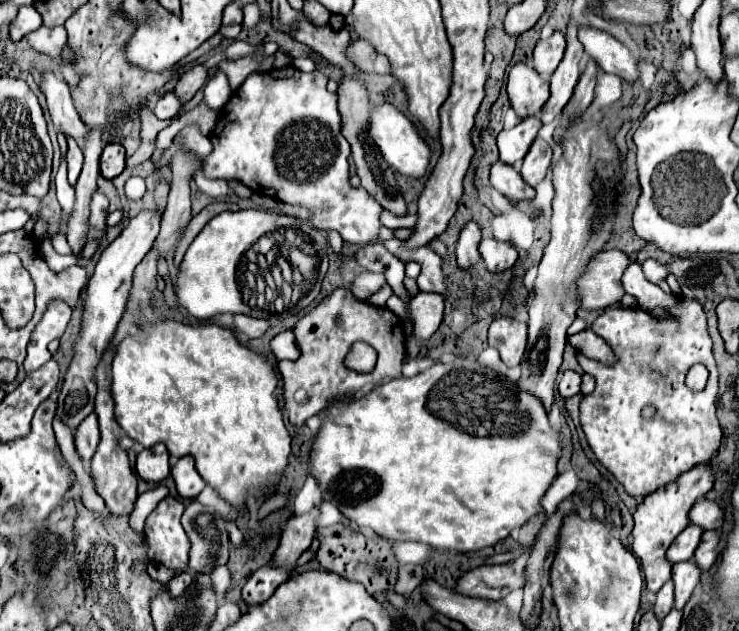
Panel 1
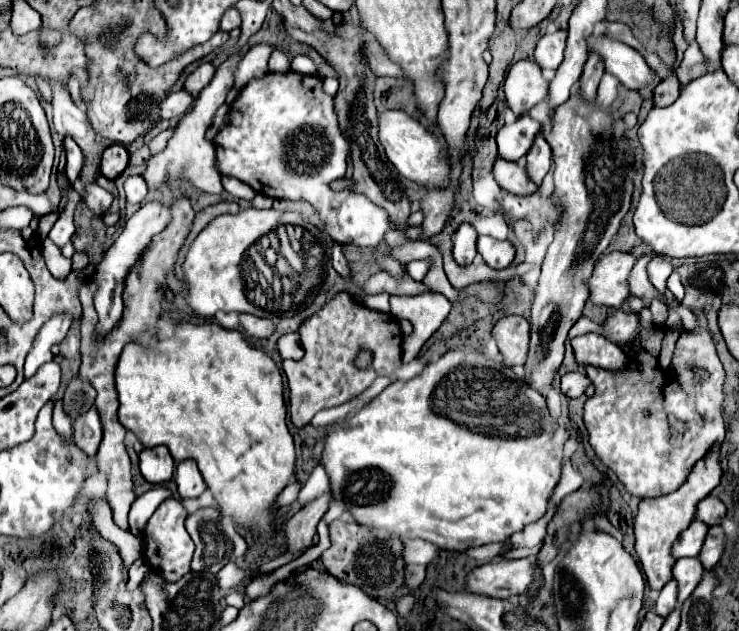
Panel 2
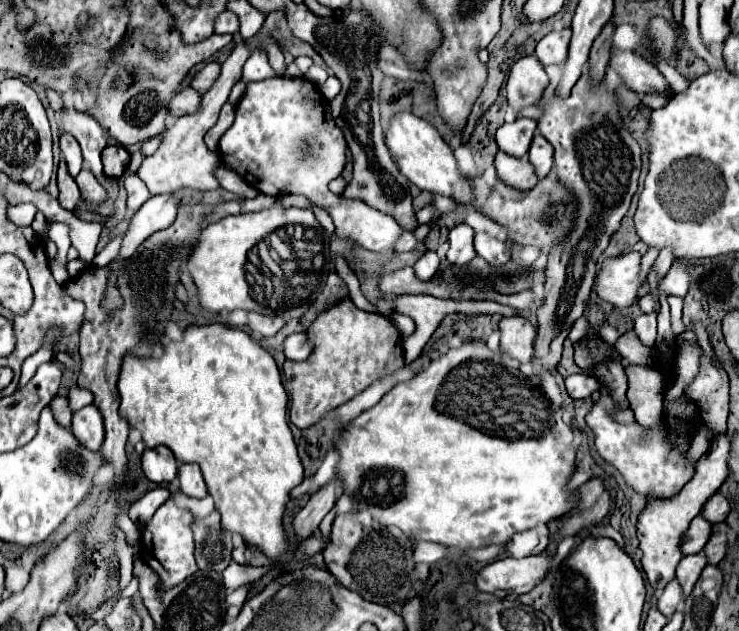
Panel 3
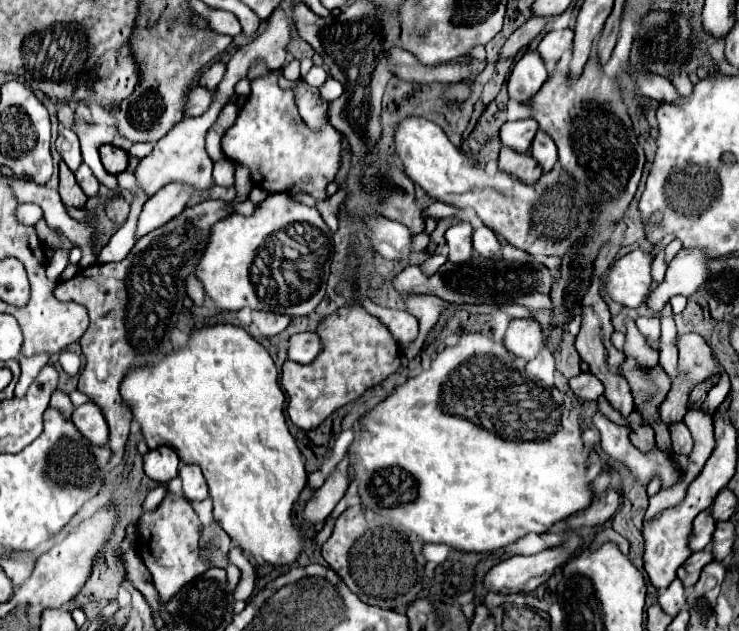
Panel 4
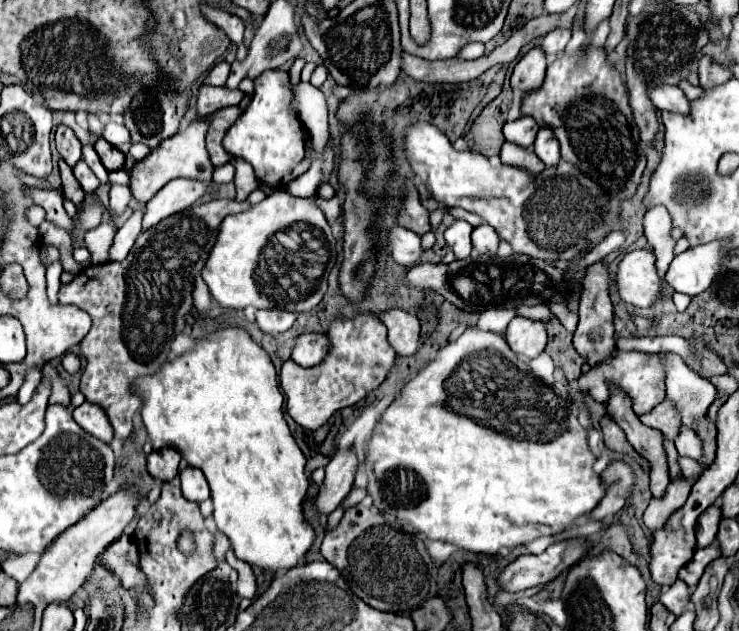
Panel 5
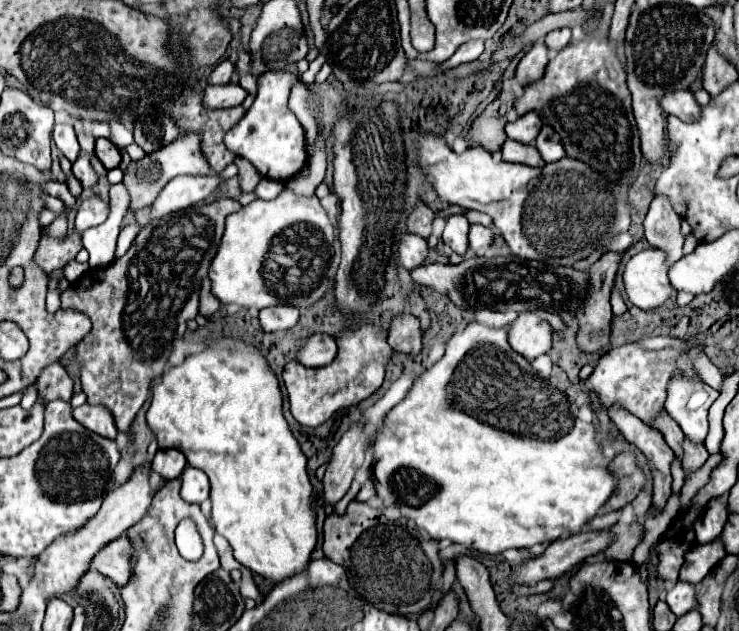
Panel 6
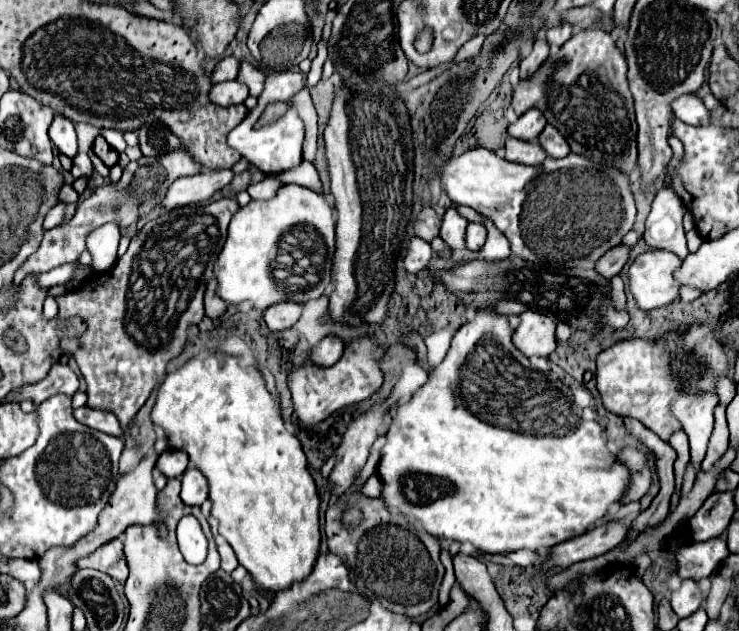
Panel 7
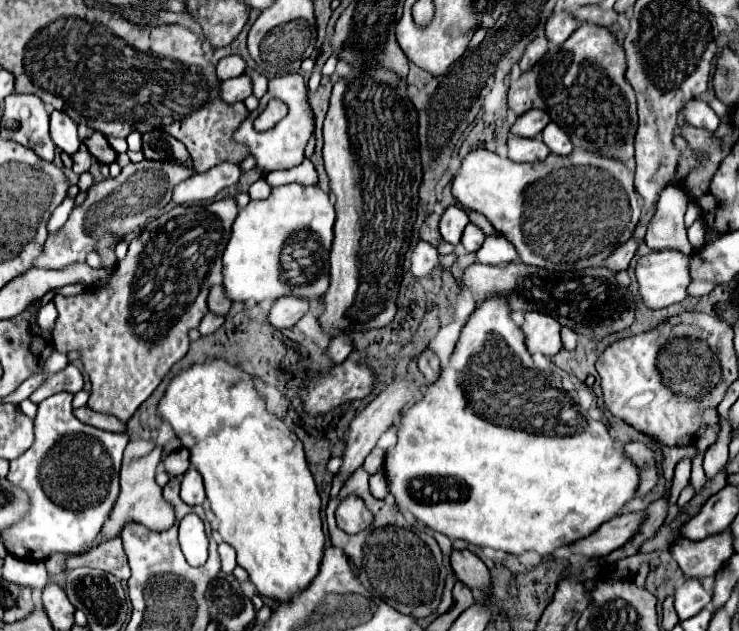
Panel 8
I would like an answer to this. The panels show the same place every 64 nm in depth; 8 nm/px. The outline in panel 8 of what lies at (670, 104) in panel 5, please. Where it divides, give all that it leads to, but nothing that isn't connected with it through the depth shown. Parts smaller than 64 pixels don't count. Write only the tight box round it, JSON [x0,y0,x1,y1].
[682,98,720,130]

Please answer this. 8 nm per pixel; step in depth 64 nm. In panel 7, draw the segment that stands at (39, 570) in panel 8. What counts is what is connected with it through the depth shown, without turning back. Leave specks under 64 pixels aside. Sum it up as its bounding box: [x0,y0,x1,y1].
[10,560,40,584]

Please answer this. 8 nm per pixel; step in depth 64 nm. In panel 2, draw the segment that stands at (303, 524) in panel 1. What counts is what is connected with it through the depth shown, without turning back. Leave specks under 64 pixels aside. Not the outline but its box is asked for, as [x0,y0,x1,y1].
[286,492,332,554]

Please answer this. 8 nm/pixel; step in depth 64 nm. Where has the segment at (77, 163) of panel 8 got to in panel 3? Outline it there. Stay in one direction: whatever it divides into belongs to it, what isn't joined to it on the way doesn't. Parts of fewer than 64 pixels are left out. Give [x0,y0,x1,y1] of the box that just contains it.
[76,168,108,204]

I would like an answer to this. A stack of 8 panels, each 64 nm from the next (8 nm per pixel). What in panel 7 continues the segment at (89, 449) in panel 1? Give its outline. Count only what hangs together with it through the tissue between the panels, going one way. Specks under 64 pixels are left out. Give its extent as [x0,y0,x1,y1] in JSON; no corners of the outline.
[74,406,122,436]

